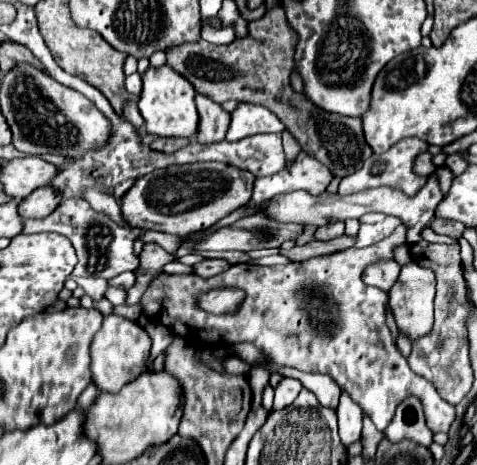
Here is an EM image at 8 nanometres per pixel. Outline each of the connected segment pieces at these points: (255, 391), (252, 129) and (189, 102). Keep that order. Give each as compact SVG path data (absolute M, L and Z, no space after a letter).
M251 366L250 375L249 383L252 389L251 408L255 409L262 404L262 392L269 383L270 373L265 366Z
M237 104L237 108L231 112L231 124L225 138L235 142L253 134L283 132L283 130L285 126L267 108L253 106L253 104Z
M163 64L159 68L149 66L143 78L143 90L139 98L139 112L145 120L147 132L155 136L193 136L197 130L197 108L195 108L195 88L175 72L169 64Z

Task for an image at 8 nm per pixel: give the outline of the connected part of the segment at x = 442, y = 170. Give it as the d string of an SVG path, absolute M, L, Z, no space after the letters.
M439 166L437 168L437 176L439 176L439 184L441 184L441 192L447 194L449 188L451 188L451 182L453 182L453 174L447 166Z

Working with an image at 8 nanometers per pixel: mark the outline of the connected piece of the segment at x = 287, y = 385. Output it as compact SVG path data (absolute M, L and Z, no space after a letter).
M283 378L279 382L279 386L275 388L275 402L273 402L273 410L281 410L293 404L293 400L297 398L297 394L303 390L303 384L295 378Z

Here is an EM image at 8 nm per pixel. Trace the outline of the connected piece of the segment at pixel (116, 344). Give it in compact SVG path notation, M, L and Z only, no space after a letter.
M105 316L101 332L97 332L97 336L93 338L93 382L101 392L117 392L129 380L149 370L149 354L151 338L143 326L123 316Z

